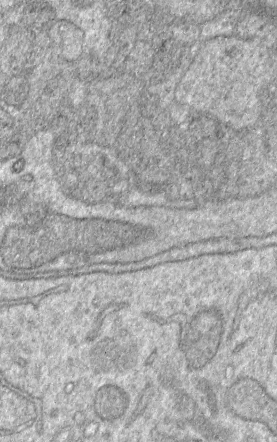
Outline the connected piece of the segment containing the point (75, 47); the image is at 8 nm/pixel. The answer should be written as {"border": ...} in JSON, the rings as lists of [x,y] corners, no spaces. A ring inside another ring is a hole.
{"border":[[[55,20],[47,30],[59,54],[70,62],[76,62],[83,54],[83,31],[66,20]]]}

